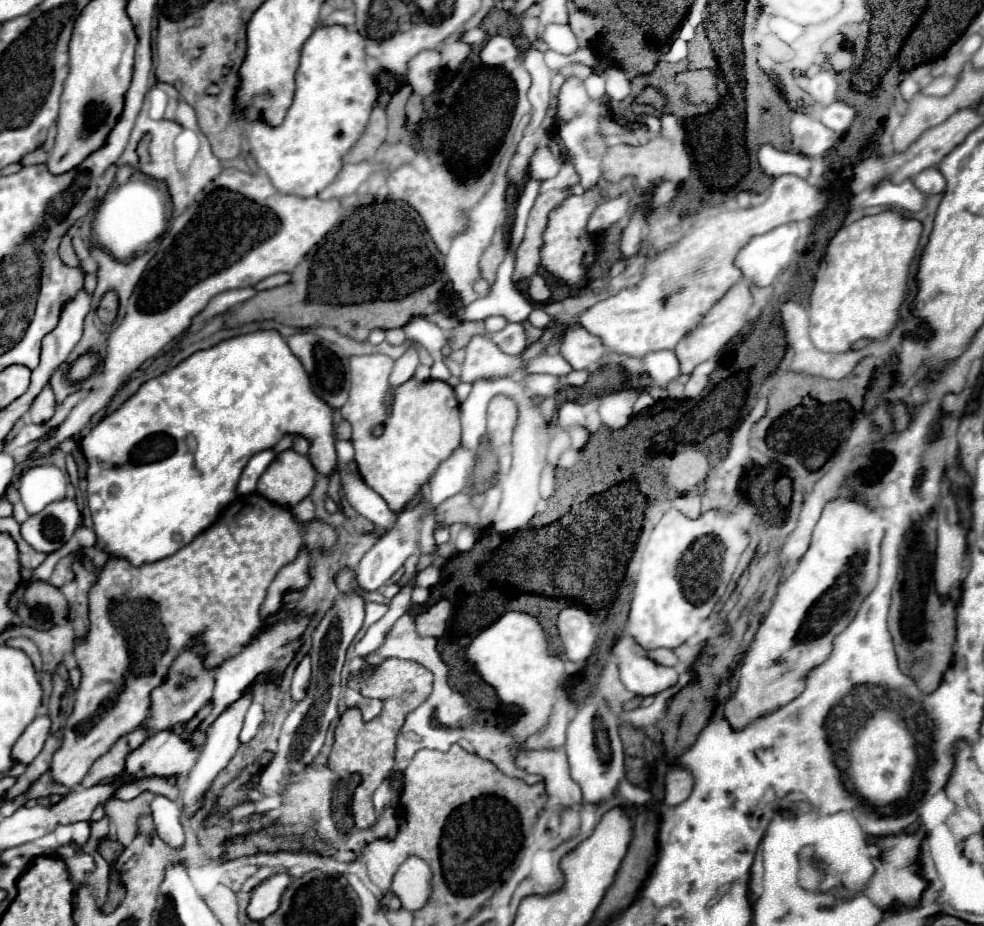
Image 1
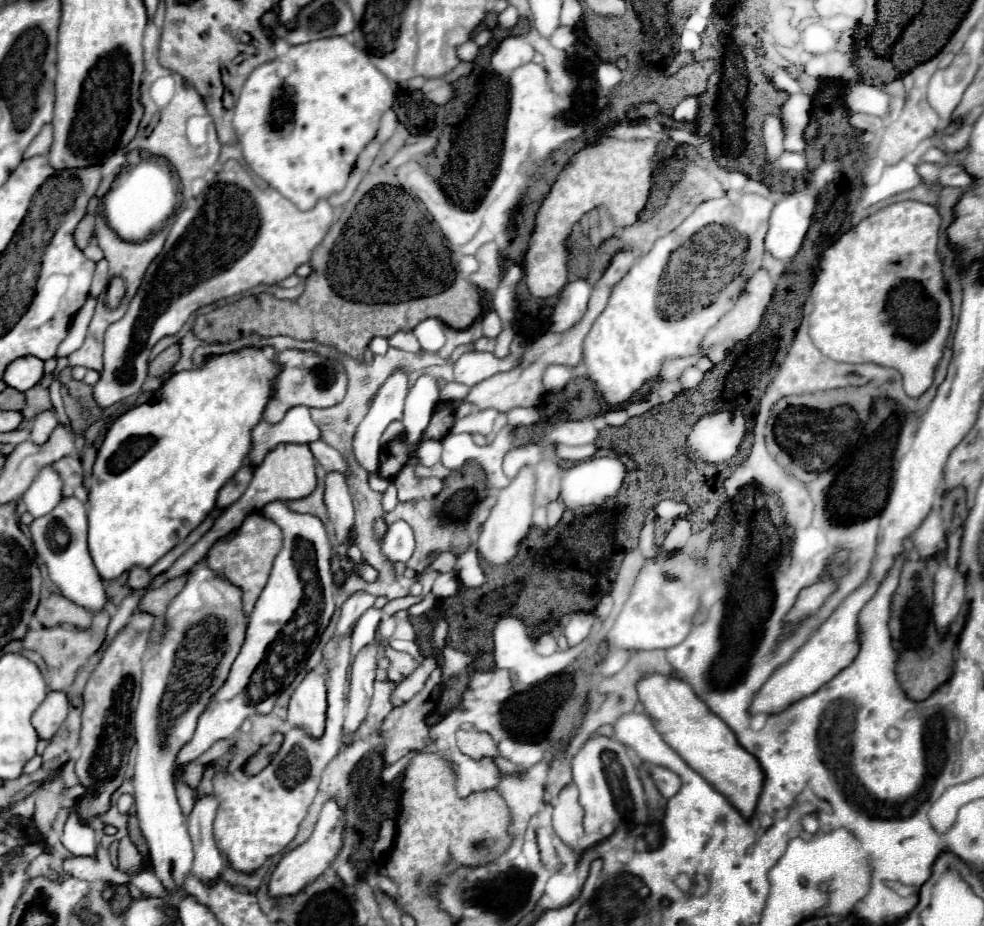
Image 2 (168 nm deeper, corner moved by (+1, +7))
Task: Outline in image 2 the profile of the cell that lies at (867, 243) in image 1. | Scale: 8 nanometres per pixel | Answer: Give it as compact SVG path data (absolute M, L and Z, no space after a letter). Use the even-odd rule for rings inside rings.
M902 200L862 220L834 242L820 258L820 272L812 286L814 310L810 314L810 338L832 360L846 364L878 364L902 374L904 392L920 398L934 382L944 344L952 326L952 300L942 278L938 252L942 218L932 204Z

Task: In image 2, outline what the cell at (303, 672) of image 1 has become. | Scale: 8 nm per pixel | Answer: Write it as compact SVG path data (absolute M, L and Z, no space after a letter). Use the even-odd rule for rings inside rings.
M314 670L310 672L290 698L288 724L292 728L302 728L308 736L318 738L326 728L326 678Z

